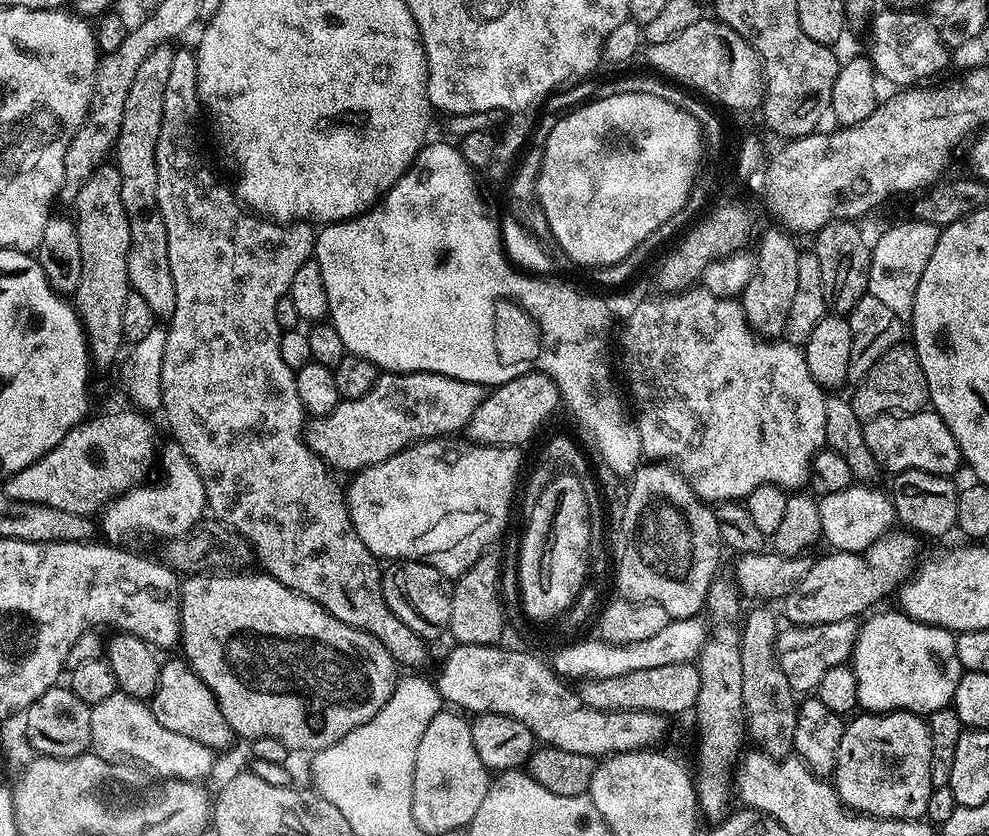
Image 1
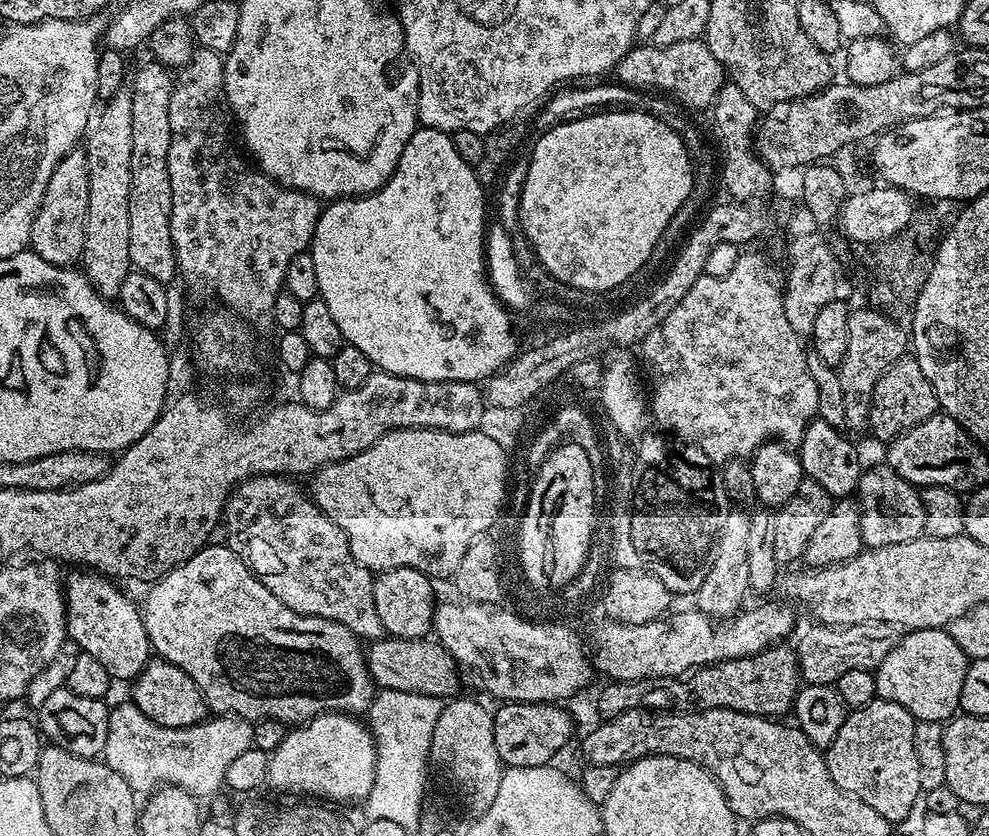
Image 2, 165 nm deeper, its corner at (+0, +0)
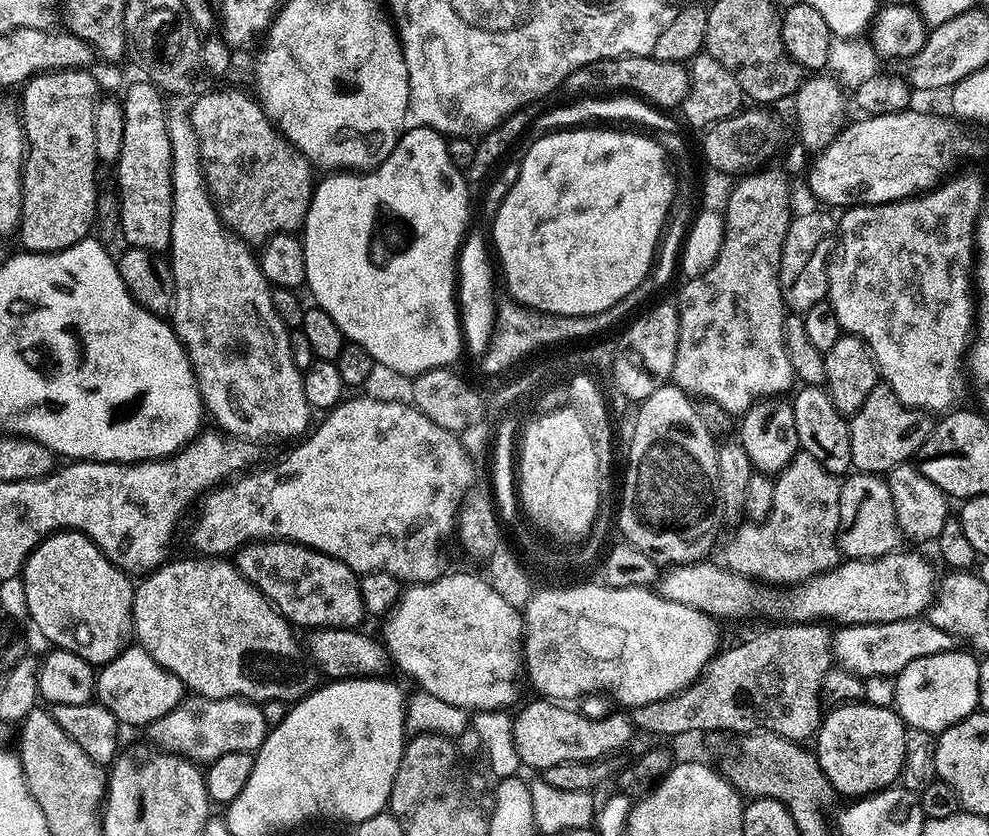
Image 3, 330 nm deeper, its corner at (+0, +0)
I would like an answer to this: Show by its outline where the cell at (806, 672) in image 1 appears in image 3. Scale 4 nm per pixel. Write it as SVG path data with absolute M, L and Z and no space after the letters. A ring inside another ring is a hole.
M926 618L915 620L895 620L885 624L850 624L840 626L832 632L832 659L839 667L855 676L891 676L895 677L914 658L926 658L930 654L951 652L958 641L946 630L938 630Z

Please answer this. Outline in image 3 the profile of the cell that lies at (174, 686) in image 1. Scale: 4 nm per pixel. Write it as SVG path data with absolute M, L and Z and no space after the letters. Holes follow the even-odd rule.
M139 646L125 648L122 654L118 654L118 658L103 665L96 674L95 699L124 726L133 724L134 727L143 729L158 722L158 718L177 708L185 696L186 689L181 680Z

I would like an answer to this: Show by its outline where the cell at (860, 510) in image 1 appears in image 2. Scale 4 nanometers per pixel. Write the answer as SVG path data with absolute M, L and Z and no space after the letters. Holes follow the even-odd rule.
M887 466L865 467L861 471L858 503L865 549L894 546L918 540L924 535L924 511L920 493L921 489L917 485L906 482L906 478Z

